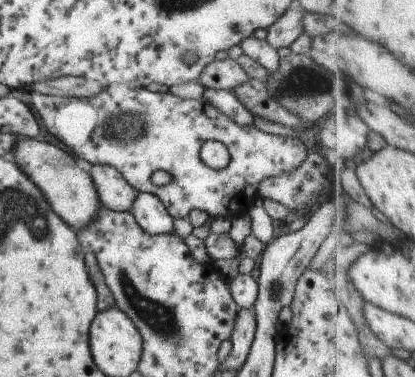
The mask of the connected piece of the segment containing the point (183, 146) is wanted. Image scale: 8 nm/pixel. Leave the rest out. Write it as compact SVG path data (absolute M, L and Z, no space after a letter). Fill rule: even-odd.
M131 82L107 85L107 87L104 88L100 94L90 96L90 98L48 96L48 94L40 93L32 94L30 104L32 104L32 108L36 110L36 114L38 114L40 120L42 120L42 124L48 133L60 140L64 146L70 148L70 152L72 152L74 156L78 156L78 158L82 158L82 160L86 160L86 162L89 162L90 164L106 164L108 166L112 166L112 168L116 169L122 175L122 178L124 178L124 180L131 187L133 187L136 192L148 192L150 194L154 194L154 196L157 196L158 200L164 205L164 208L168 211L168 214L172 218L185 218L190 210L196 209L206 212L211 219L232 219L234 216L238 216L238 214L247 211L250 202L252 202L254 198L260 196L257 192L257 188L258 184L264 181L264 178L288 174L290 170L294 170L294 168L296 168L296 166L302 162L305 154L307 153L307 149L302 142L302 139L299 137L294 136L294 138L286 138L286 136L278 136L273 133L260 132L260 130L258 130L258 128L255 126L238 126L238 124L236 124L232 118L228 118L228 116L224 116L222 112L218 112L218 110L216 110L212 104L206 104L202 97L198 98L198 100L180 100L180 98L176 98L176 96L170 94L169 91L160 93L149 92L145 87L138 88L138 86L134 86L134 83ZM206 140L220 141L226 147L229 161L224 168L221 168L220 170L212 170L212 168L208 168L208 166L204 166L204 164L200 162L198 150L200 150L202 142L206 142ZM156 170L168 172L168 174L173 177L172 183L164 186L156 186L152 184L150 182L150 175Z

